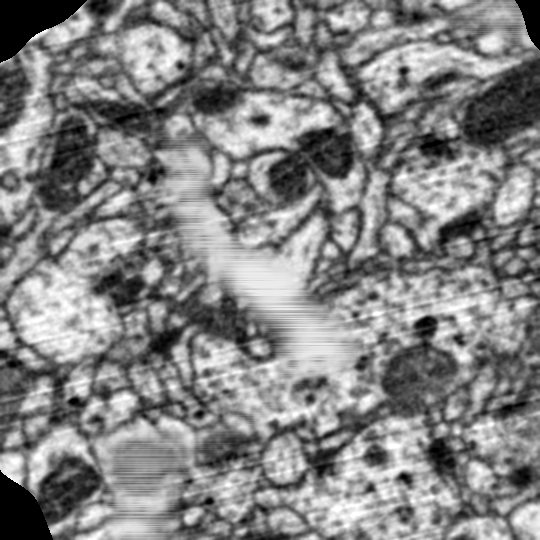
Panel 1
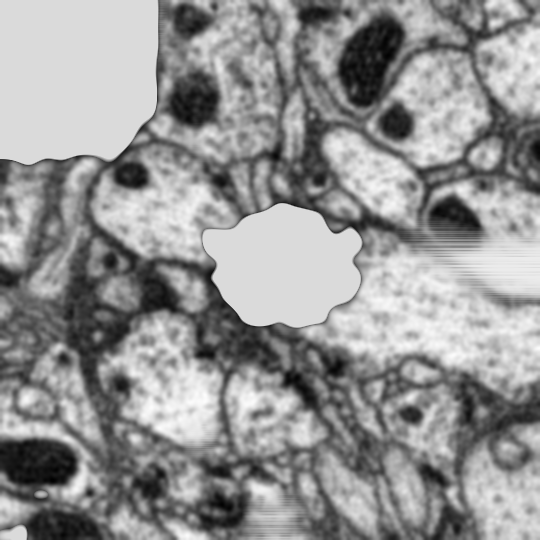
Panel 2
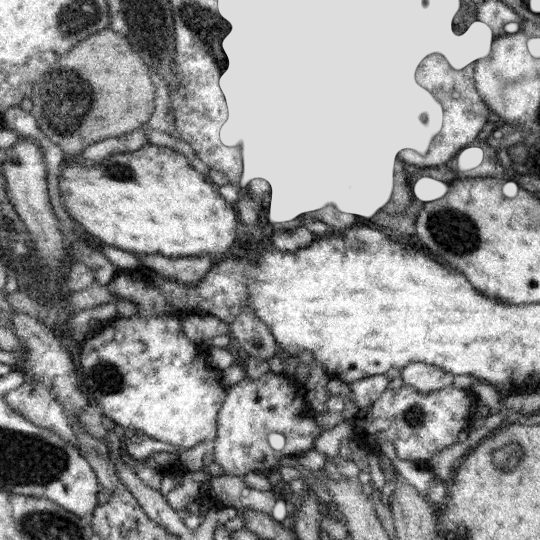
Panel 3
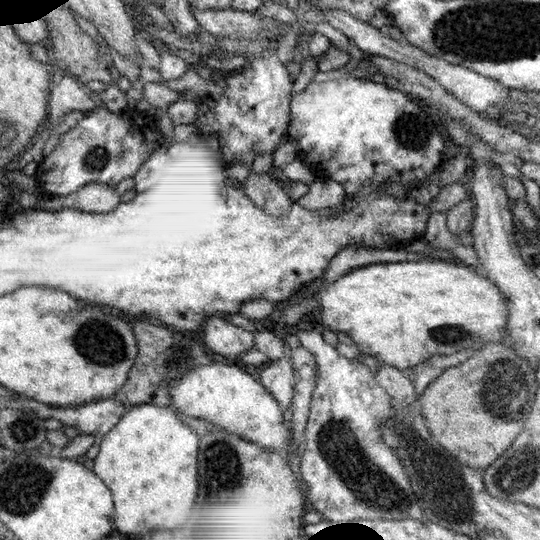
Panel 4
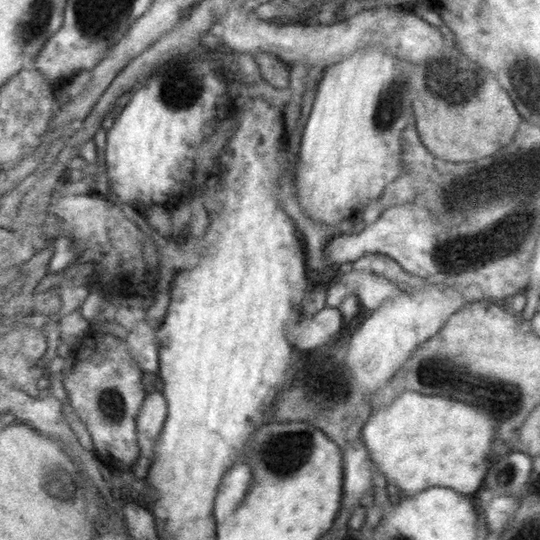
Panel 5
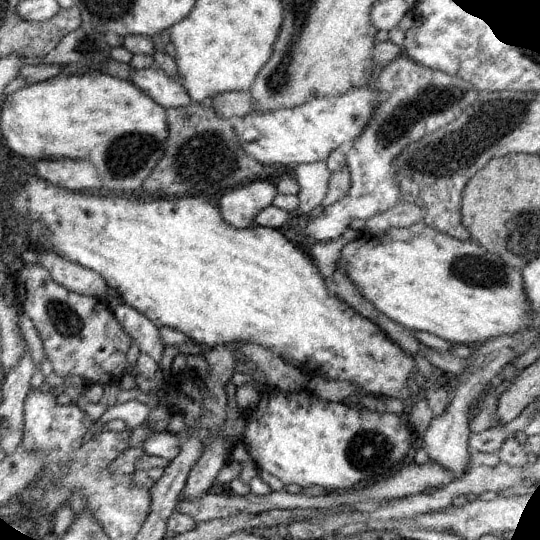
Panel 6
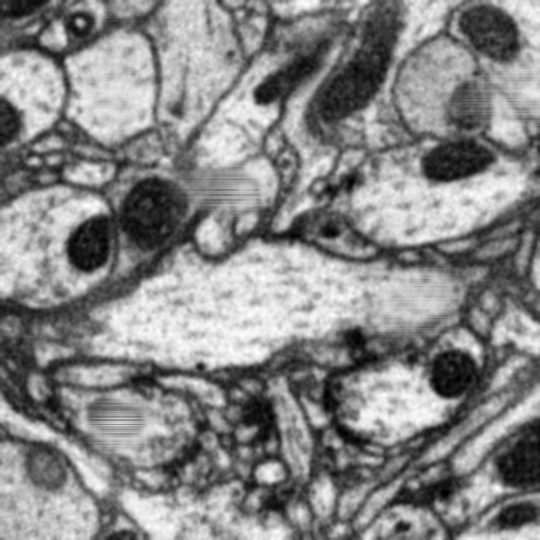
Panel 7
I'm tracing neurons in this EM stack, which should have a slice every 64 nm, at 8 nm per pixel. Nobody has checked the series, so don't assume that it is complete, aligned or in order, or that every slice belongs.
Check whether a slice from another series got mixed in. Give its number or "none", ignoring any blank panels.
1

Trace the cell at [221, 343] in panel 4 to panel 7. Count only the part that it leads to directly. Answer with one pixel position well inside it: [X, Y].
[213, 235]

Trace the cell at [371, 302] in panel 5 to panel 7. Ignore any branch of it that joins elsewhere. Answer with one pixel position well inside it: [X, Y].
[260, 170]

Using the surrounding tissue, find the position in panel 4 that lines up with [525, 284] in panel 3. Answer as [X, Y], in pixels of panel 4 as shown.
[18, 311]

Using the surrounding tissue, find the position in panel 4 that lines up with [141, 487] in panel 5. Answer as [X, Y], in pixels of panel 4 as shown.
[25, 210]

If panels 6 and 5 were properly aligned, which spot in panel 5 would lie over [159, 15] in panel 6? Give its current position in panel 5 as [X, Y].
[412, 508]

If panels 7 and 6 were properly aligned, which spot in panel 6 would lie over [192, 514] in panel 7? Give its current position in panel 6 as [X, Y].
[77, 439]

